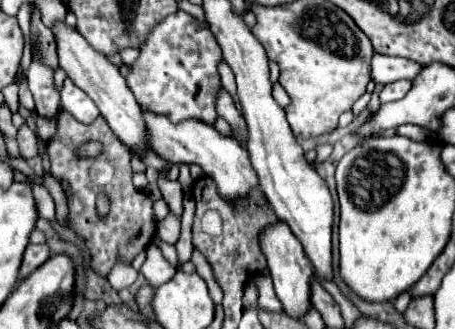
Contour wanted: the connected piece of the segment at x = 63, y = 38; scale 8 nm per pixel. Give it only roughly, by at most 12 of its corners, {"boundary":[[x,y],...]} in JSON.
{"boundary":[[55,23],[59,67],[137,157],[151,151],[125,77],[75,27]]}

